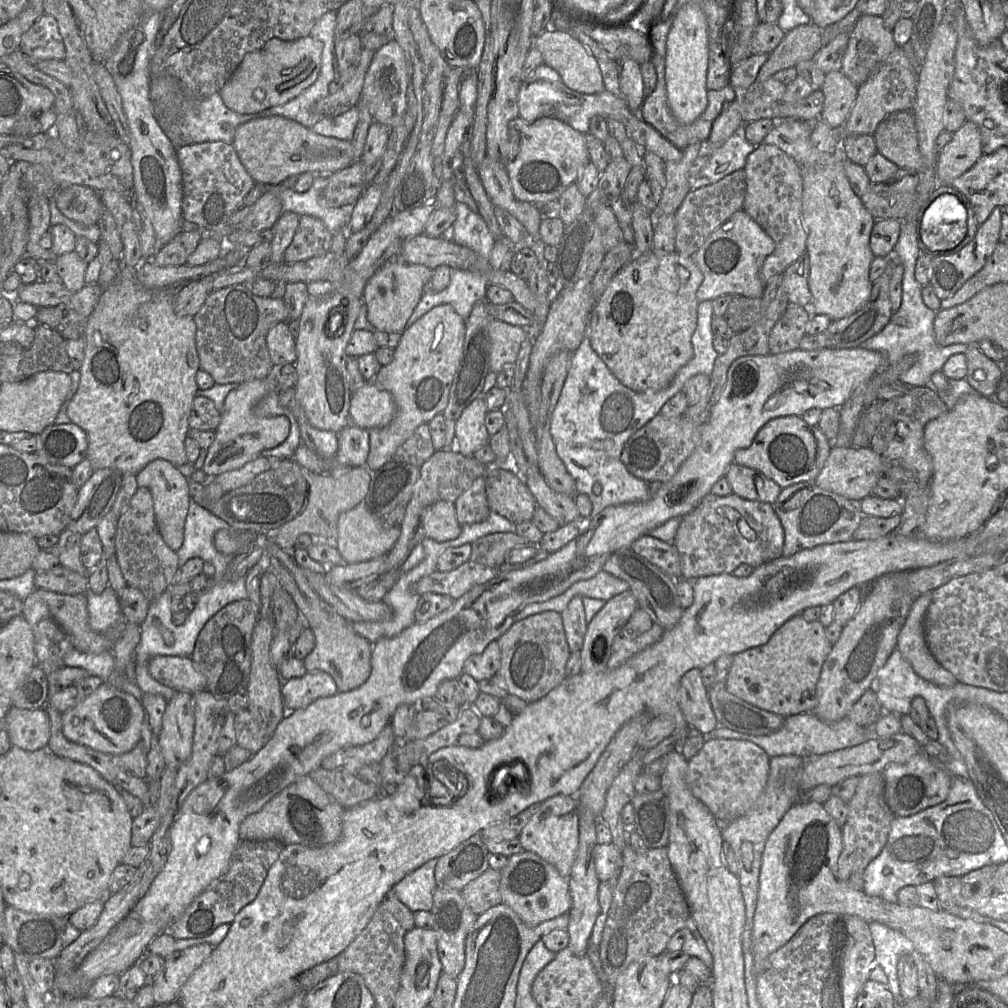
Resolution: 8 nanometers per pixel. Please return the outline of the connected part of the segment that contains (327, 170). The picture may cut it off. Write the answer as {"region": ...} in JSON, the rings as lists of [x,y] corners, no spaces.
{"region":[[[279,115],[239,125],[232,145],[241,163],[258,184],[282,184],[287,178],[305,172],[332,174],[356,162],[352,141],[317,134],[311,128]]]}

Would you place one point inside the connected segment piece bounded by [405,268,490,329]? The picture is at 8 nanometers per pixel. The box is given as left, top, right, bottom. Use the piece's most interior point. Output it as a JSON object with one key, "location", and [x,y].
{"location":[466,287]}

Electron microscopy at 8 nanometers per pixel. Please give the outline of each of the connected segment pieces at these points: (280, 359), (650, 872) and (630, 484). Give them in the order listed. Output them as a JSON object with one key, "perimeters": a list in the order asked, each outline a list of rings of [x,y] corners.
{"perimeters":[[[[279,322],[268,331],[266,344],[276,369],[286,364],[295,364],[297,359],[296,343],[287,322]]],[[[626,845],[598,946],[608,984],[615,988],[633,962],[663,954],[672,936],[684,929],[690,918],[690,909],[672,869],[667,848],[650,849],[641,854]]],[[[699,302],[697,326],[691,339],[693,357],[677,372],[669,386],[659,391],[635,392],[621,384],[592,349],[587,334],[572,352],[568,374],[552,412],[549,430],[557,455],[575,481],[576,493],[587,495],[591,501],[590,517],[609,506],[642,503],[651,498],[648,483],[626,469],[622,461],[624,445],[631,435],[660,414],[670,398],[683,391],[689,378],[697,374],[710,376],[718,357],[712,344],[713,317],[712,302]]]]}

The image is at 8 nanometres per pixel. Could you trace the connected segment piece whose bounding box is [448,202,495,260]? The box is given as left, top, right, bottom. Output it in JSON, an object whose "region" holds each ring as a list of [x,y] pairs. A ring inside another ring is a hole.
{"region":[[[456,202],[456,220],[448,236],[458,245],[473,250],[485,260],[489,260],[495,243],[495,238],[482,216],[461,202]]]}

